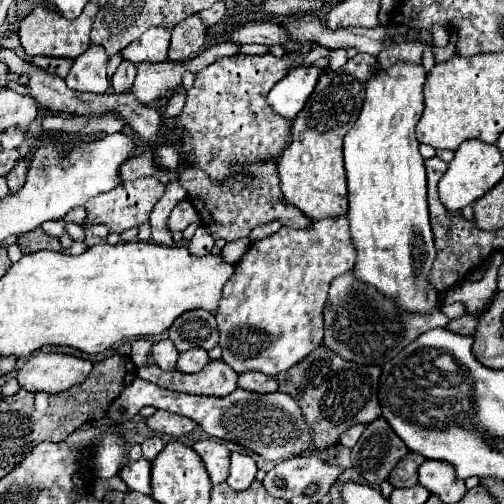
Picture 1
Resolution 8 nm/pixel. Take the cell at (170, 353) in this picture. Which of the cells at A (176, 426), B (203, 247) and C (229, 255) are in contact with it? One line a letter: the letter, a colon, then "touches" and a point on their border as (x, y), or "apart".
A: apart
B: apart
C: apart

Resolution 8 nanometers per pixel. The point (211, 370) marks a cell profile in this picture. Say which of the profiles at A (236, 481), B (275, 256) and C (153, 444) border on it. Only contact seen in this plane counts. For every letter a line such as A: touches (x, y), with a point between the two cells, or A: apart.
A: apart
B: touches (229, 366)
C: apart

